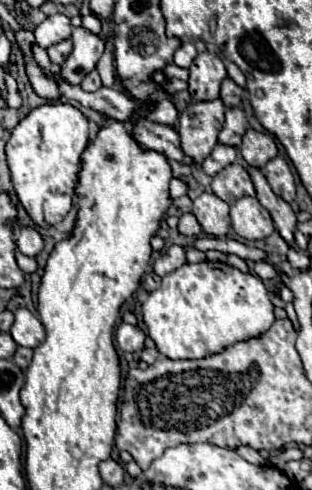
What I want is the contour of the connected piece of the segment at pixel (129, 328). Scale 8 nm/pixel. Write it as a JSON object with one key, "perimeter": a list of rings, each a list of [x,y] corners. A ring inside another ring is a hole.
{"perimeter":[[[122,322],[116,328],[116,342],[124,352],[132,352],[132,354],[140,352],[144,348],[144,340],[146,340],[146,334],[138,326]]]}

